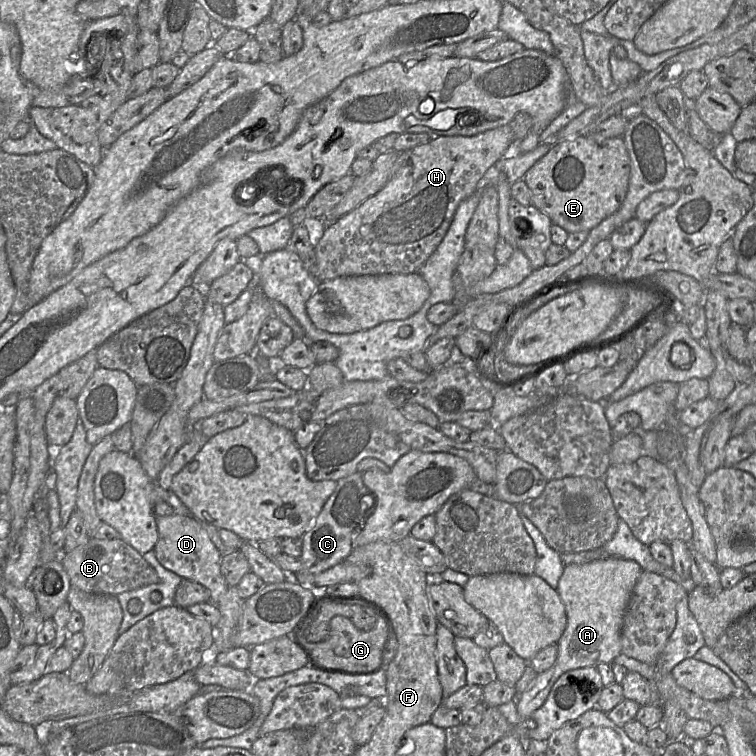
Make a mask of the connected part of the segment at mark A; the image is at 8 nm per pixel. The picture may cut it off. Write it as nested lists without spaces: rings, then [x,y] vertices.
[[[606,557],[586,564],[568,564],[559,579],[557,588],[566,610],[566,627],[558,640],[555,664],[537,675],[529,689],[519,694],[517,712],[528,719],[547,699],[551,688],[564,673],[599,664],[612,664],[621,651],[621,632],[624,616],[633,589],[643,569],[635,561]]]

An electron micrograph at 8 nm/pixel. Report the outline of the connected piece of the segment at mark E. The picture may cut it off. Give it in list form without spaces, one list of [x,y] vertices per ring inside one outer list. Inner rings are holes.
[[[579,136],[554,144],[523,179],[530,190],[532,205],[544,212],[553,224],[568,233],[577,233],[589,232],[620,209],[628,191],[630,174],[631,161],[622,137],[596,141],[589,136]]]

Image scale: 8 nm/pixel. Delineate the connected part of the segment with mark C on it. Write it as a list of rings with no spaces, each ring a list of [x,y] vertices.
[[[356,472],[338,480],[334,492],[324,504],[312,528],[301,537],[302,574],[314,576],[343,563],[353,550],[353,536],[372,514],[374,506],[374,495],[364,485],[362,473]]]

